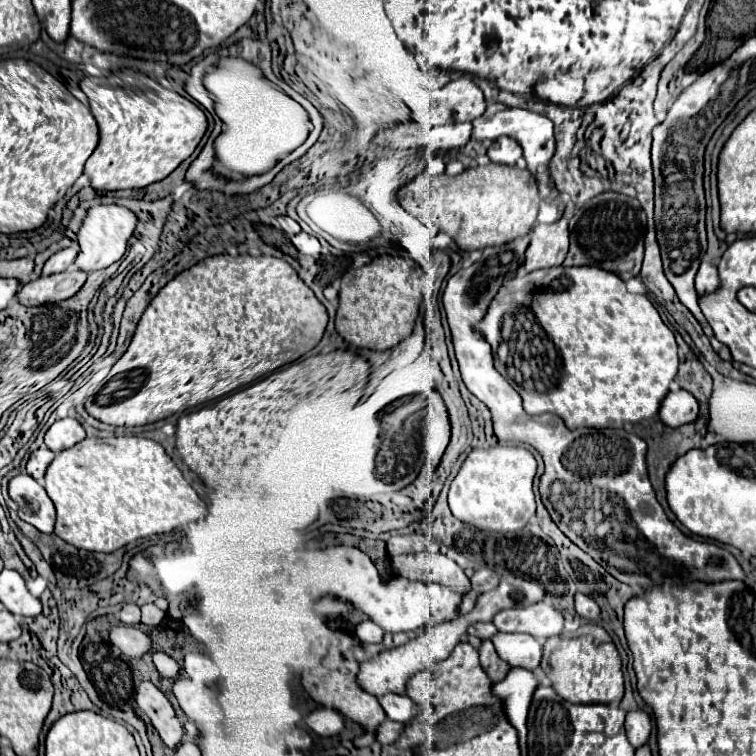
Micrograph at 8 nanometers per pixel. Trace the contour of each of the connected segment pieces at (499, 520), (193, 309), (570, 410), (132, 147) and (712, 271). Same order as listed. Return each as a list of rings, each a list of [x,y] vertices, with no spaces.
[[[493,446],[473,450],[449,488],[449,508],[455,518],[479,530],[517,532],[535,514],[533,478],[537,462],[523,446]]]
[[[217,254],[217,256],[211,256],[211,258],[205,258],[201,262],[197,262],[195,266],[183,270],[181,274],[177,274],[171,282],[167,282],[159,294],[151,300],[151,304],[147,306],[147,310],[143,312],[141,320],[139,320],[139,326],[135,330],[135,336],[127,348],[127,352],[115,362],[115,366],[111,368],[111,372],[105,376],[105,380],[101,382],[101,388],[87,398],[85,402],[85,410],[105,422],[105,424],[111,424],[111,426],[143,426],[143,424],[153,424],[157,420],[163,420],[163,418],[169,418],[171,414],[177,414],[177,412],[185,412],[189,408],[195,408],[203,402],[209,402],[209,400],[215,400],[215,398],[221,398],[237,388],[243,388],[255,380],[259,380],[261,376],[285,366],[285,364],[291,364],[295,360],[299,360],[303,354],[307,354],[309,350],[313,350],[319,340],[323,338],[323,332],[325,332],[325,326],[327,326],[327,310],[325,306],[315,298],[313,290],[297,276],[297,272],[293,270],[293,266],[281,258],[275,258],[275,256],[249,256],[249,254],[243,254],[243,256],[237,256],[237,258],[231,258],[227,254]]]
[[[557,266],[557,268],[537,270],[537,272],[529,272],[525,276],[517,276],[511,282],[503,282],[503,286],[497,292],[497,296],[493,298],[493,304],[489,306],[489,312],[487,312],[485,320],[481,320],[477,324],[477,332],[483,334],[483,338],[489,342],[489,346],[493,350],[493,354],[495,354],[495,368],[521,394],[523,408],[529,414],[553,412],[553,414],[557,414],[557,416],[561,416],[565,420],[565,426],[569,430],[577,430],[577,428],[585,428],[585,426],[589,426],[589,428],[621,428],[627,423],[635,425],[640,423],[641,420],[653,418],[653,416],[659,414],[661,402],[663,402],[663,398],[669,392],[669,384],[677,376],[679,358],[677,358],[675,336],[663,324],[659,312],[649,302],[649,298],[641,296],[641,294],[627,292],[625,282],[619,276],[615,276],[613,272],[605,272],[601,268],[593,268],[593,266],[589,266],[589,268],[565,268],[565,266]]]
[[[127,70],[127,78],[113,74],[109,78],[83,78],[79,86],[87,94],[91,112],[99,124],[99,146],[85,164],[85,174],[91,178],[91,186],[95,190],[145,188],[153,182],[161,182],[193,154],[207,132],[207,116],[195,102],[175,90],[163,88],[157,80],[147,78],[141,72]]]
[[[703,260],[699,270],[697,270],[697,276],[695,276],[695,288],[699,292],[699,296],[705,296],[705,294],[711,294],[715,292],[719,286],[719,276],[717,276],[717,268]]]

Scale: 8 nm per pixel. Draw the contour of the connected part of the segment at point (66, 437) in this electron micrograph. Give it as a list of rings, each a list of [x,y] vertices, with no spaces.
[[[75,418],[57,420],[45,432],[45,444],[55,454],[63,452],[65,448],[71,448],[71,446],[79,444],[83,438],[85,438],[85,430]]]

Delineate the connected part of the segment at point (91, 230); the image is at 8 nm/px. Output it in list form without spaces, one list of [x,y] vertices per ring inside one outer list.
[[[99,204],[99,206],[89,208],[89,212],[87,212],[87,216],[83,220],[83,226],[79,230],[79,246],[81,246],[81,250],[79,250],[79,256],[75,260],[75,266],[79,270],[93,272],[93,270],[107,268],[113,262],[121,260],[121,256],[127,250],[127,242],[133,236],[135,228],[137,228],[137,214],[131,212],[125,206]]]

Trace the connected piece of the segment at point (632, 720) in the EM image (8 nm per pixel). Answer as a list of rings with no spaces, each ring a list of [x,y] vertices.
[[[643,710],[627,712],[625,730],[627,730],[629,742],[635,748],[639,748],[641,744],[645,744],[649,740],[649,734],[651,734],[651,718],[649,718],[649,714],[643,712]]]

